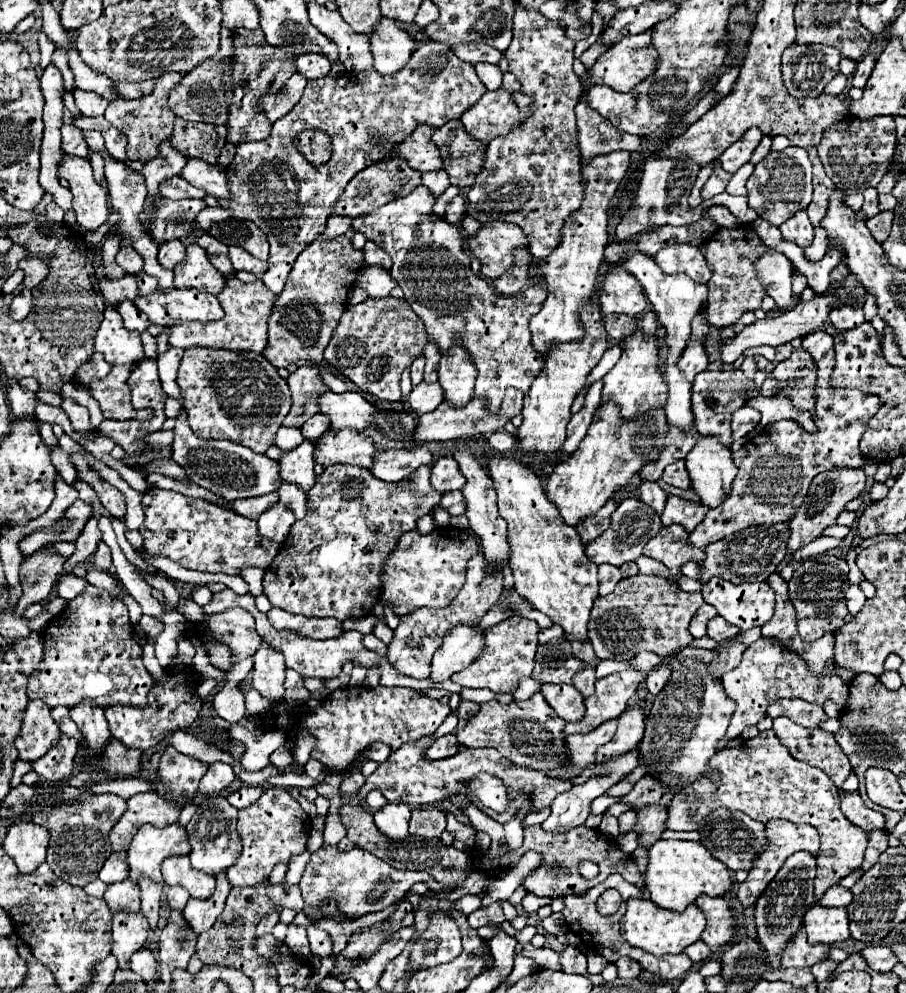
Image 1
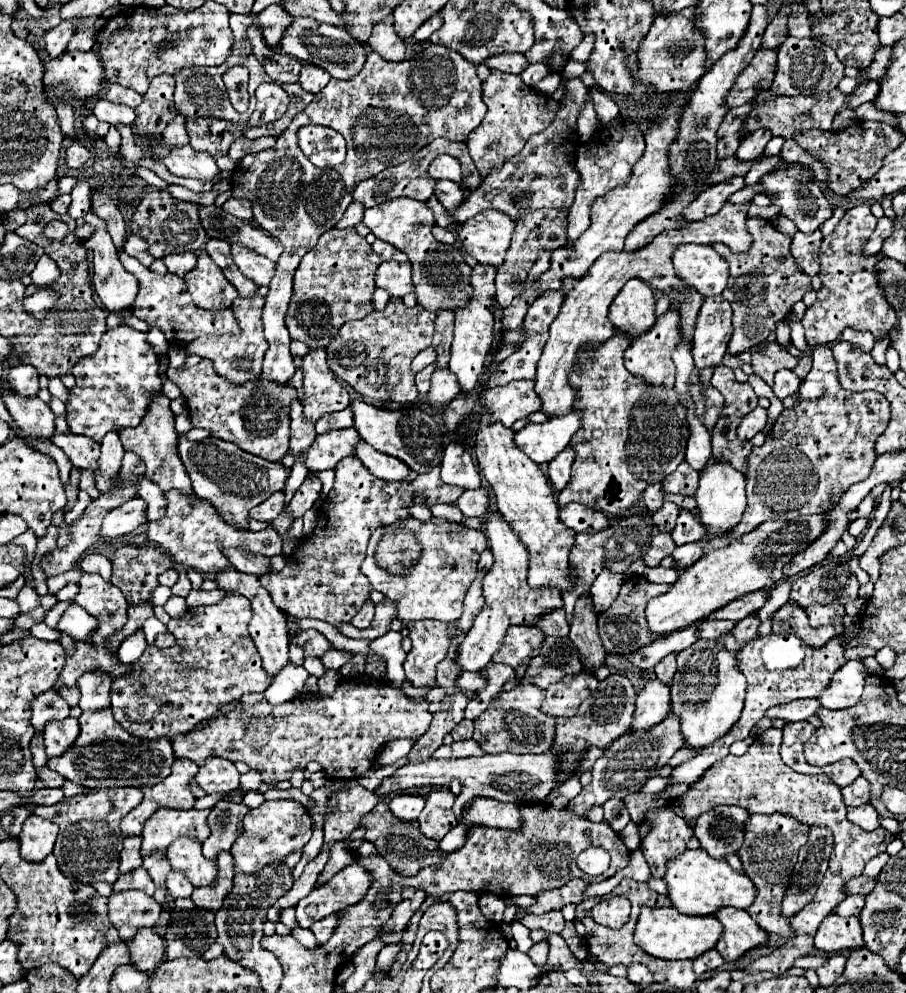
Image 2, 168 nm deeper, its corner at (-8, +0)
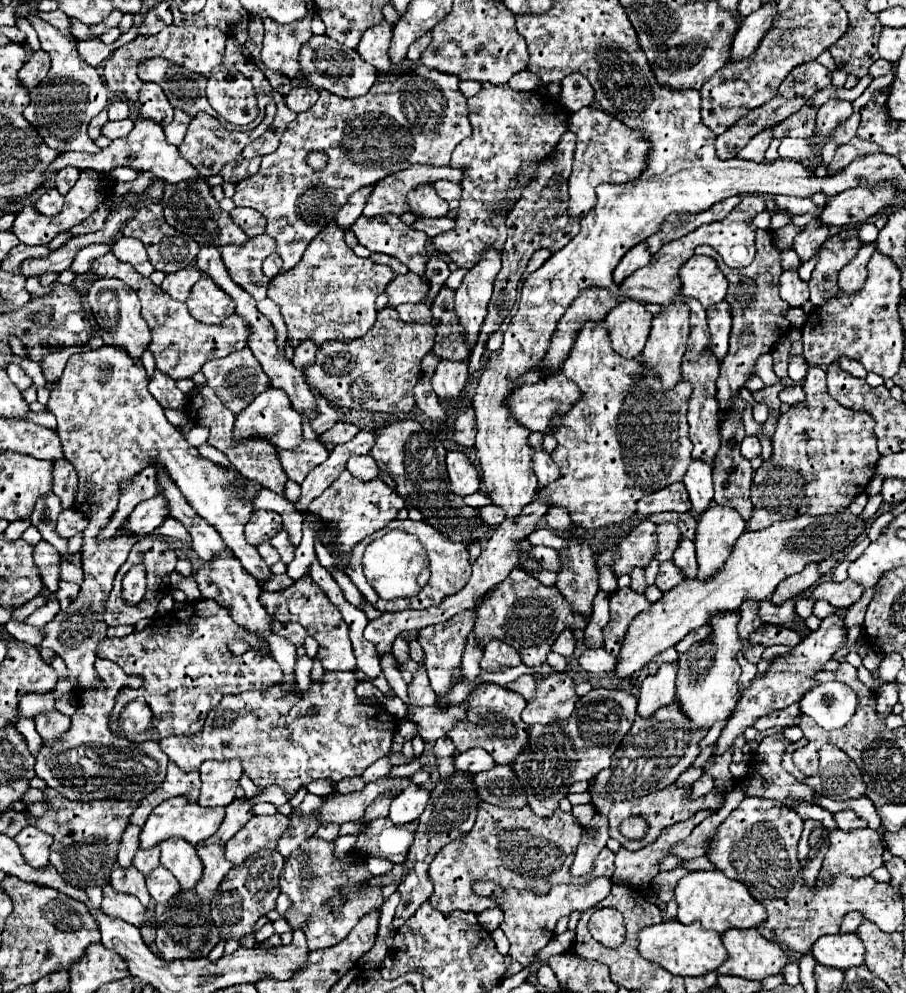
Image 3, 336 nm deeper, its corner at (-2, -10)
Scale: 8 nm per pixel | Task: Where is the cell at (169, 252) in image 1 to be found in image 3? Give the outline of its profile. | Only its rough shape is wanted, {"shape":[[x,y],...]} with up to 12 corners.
{"shape":[[184,268],[164,278],[162,290],[186,302],[190,288],[200,280],[196,268]]}

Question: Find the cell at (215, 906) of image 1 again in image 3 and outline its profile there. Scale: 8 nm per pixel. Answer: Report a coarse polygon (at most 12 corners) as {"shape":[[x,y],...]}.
{"shape":[[198,846],[204,864],[196,892],[210,902],[218,884],[234,866],[224,858],[224,846]]}

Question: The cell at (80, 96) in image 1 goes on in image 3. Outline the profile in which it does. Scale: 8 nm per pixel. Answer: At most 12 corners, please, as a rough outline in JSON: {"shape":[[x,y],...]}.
{"shape":[[118,120],[104,124],[102,134],[106,138],[128,136],[134,122]]}

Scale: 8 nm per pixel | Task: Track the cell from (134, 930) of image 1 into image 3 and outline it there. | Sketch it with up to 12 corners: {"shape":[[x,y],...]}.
{"shape":[[102,888],[102,912],[144,924],[144,906],[132,896]]}

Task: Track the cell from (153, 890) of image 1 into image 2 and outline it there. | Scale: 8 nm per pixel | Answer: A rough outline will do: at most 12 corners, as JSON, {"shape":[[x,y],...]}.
{"shape":[[160,854],[144,856],[144,868],[156,884],[154,900],[164,904],[172,870]]}

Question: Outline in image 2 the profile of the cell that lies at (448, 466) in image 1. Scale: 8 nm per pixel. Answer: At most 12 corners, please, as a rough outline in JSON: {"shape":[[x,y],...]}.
{"shape":[[448,444],[442,482],[480,488],[480,474],[464,444]]}

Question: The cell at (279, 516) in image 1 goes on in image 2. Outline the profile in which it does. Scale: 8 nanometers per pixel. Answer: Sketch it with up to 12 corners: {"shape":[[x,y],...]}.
{"shape":[[316,476],[296,490],[286,512],[304,516],[318,498],[322,484]]}

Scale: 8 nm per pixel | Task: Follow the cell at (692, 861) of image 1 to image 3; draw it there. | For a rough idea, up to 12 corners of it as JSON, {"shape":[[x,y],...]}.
{"shape":[[720,870],[686,874],[674,900],[682,924],[756,928],[766,908]]}

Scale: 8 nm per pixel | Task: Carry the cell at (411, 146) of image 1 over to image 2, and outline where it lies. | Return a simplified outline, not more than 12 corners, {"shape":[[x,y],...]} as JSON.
{"shape":[[450,154],[430,162],[428,174],[434,180],[454,180],[460,184],[460,162]]}

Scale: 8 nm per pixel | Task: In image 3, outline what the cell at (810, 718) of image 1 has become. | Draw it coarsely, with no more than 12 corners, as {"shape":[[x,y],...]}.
{"shape":[[798,704],[762,716],[756,730],[792,726],[800,716]]}

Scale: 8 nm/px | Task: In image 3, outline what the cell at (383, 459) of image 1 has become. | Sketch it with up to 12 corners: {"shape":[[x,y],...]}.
{"shape":[[352,456],[346,468],[358,480],[378,478],[372,456]]}

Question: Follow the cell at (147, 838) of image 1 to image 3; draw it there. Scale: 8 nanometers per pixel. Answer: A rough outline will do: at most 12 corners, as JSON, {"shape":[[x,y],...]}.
{"shape":[[186,796],[162,802],[142,828],[140,846],[170,836],[196,846],[218,830],[224,808]]}

